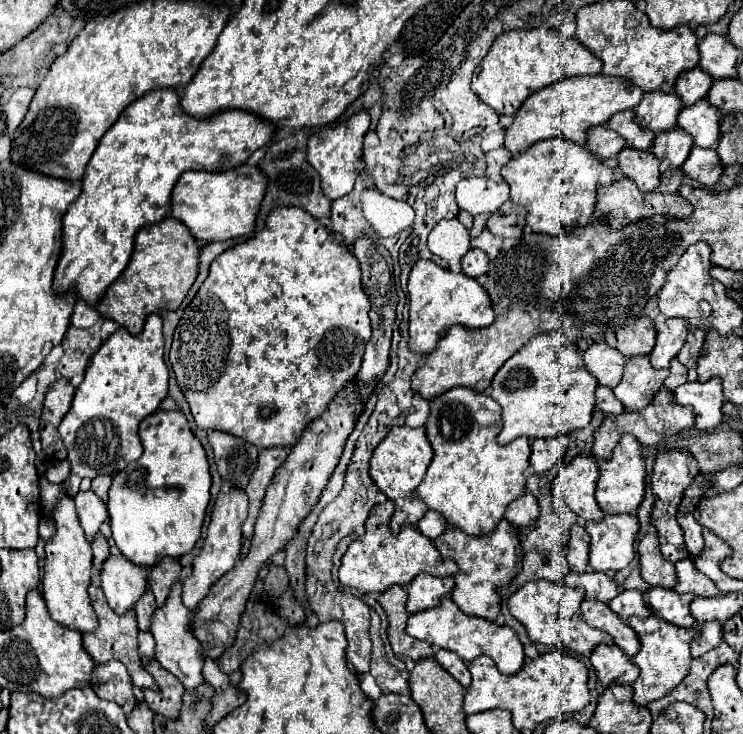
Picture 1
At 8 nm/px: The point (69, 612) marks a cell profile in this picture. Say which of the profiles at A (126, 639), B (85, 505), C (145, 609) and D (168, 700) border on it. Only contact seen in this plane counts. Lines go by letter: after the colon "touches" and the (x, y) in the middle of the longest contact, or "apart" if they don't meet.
A: touches (93, 609)
B: touches (79, 521)
C: apart
D: apart

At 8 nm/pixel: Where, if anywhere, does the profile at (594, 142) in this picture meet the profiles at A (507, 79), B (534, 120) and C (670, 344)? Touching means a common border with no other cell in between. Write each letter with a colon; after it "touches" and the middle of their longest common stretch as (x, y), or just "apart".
A: apart
B: touches (592, 127)
C: apart

